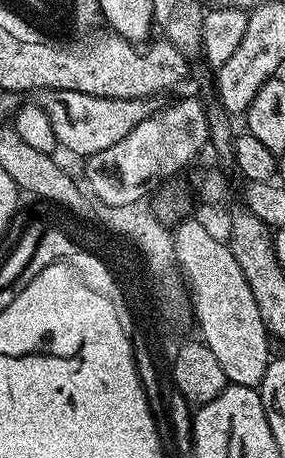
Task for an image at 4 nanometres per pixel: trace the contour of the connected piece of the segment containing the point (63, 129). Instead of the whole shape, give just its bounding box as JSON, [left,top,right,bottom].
[47,91,156,156]

